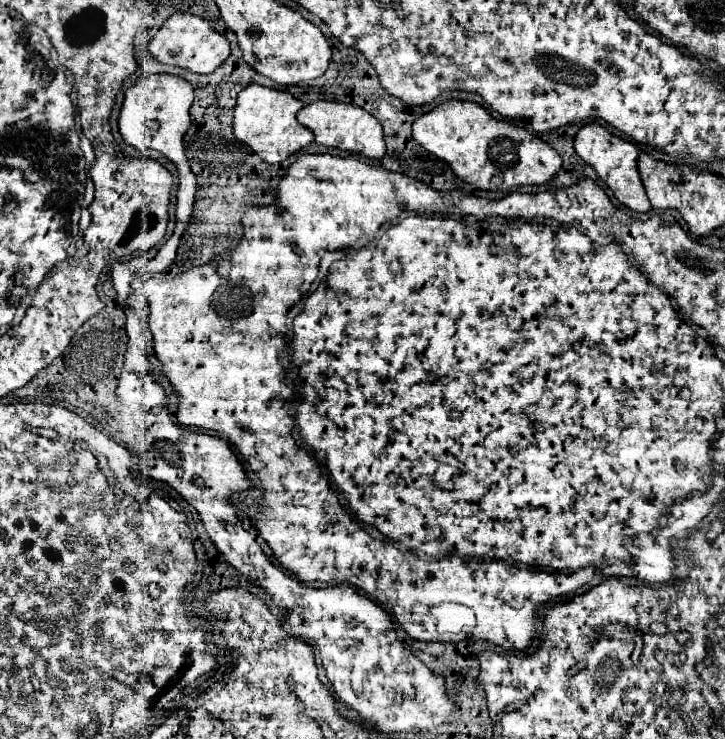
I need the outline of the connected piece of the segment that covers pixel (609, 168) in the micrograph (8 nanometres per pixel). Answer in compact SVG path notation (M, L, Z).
M585 124L579 128L577 136L575 136L575 152L589 164L595 168L595 172L599 174L599 178L613 190L615 198L625 204L627 208L631 208L633 212L649 212L651 202L647 198L645 186L641 182L639 176L639 168L637 168L637 156L639 156L639 146L635 142L623 140L611 132L607 132L601 124Z

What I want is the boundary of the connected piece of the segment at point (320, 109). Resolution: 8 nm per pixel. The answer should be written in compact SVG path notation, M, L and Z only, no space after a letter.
M319 100L301 108L297 112L297 120L299 124L303 124L315 134L317 144L341 148L341 150L361 154L367 158L381 158L385 154L385 140L383 140L383 130L381 130L379 120L355 104Z

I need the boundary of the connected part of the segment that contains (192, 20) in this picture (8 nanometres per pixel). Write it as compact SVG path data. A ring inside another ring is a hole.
M177 12L171 18L165 20L165 24L157 30L157 34L151 40L151 54L167 66L179 66L197 74L211 74L217 66L223 64L223 60L229 56L229 42L225 36L221 36L217 30L209 26L207 20Z

